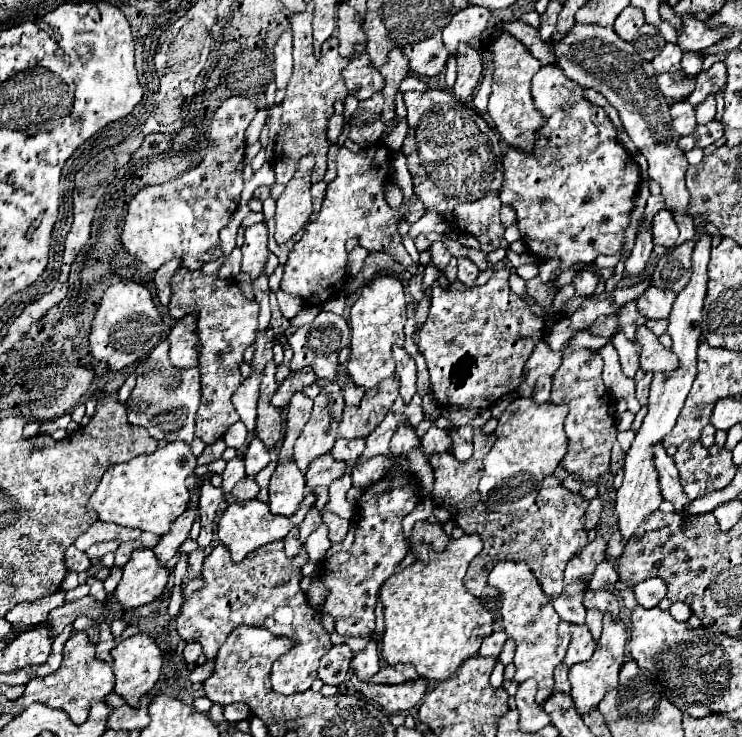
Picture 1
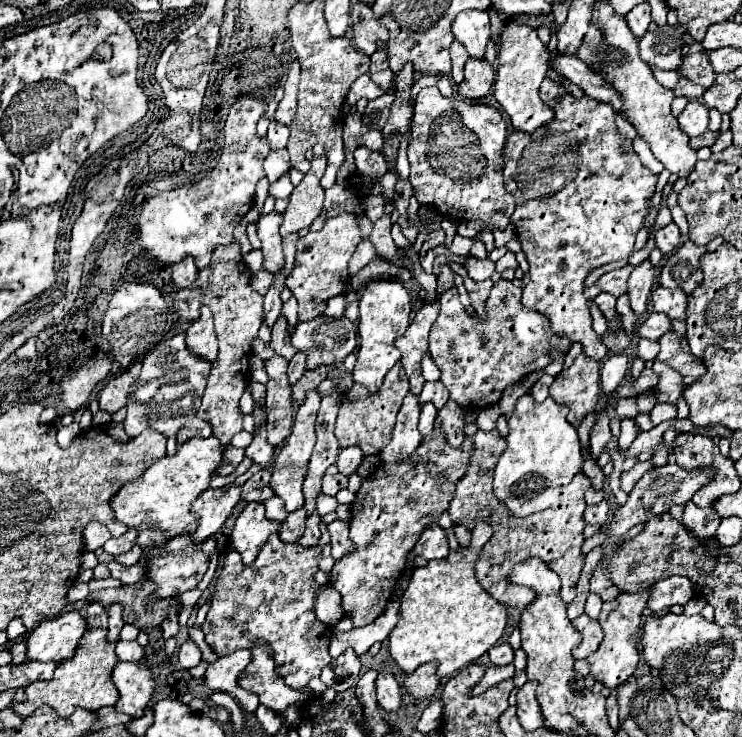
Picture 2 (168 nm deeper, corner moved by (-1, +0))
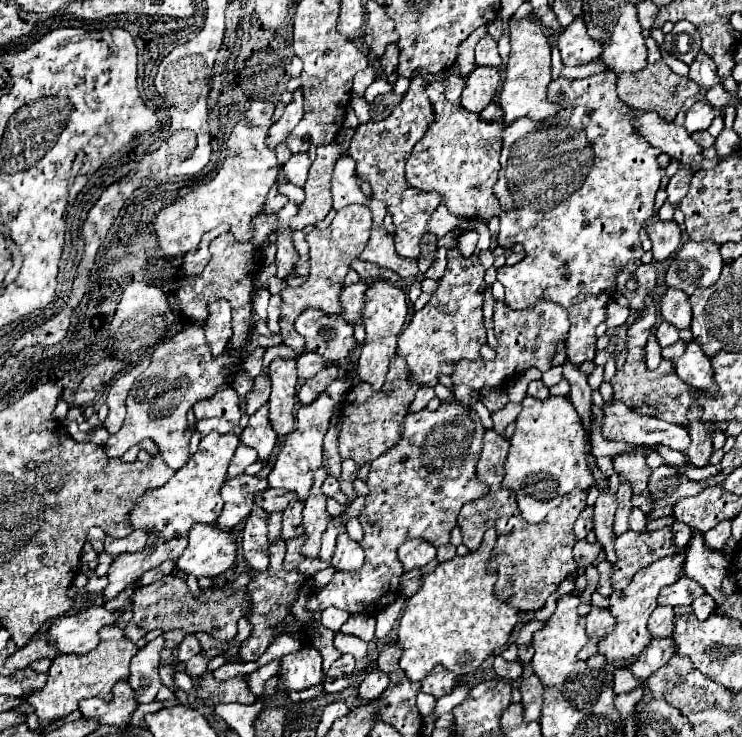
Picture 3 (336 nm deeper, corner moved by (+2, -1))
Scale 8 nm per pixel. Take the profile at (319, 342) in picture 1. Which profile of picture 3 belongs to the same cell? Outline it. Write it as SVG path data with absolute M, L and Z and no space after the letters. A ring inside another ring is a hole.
M307 309L299 315L295 329L305 337L307 351L321 355L327 365L345 359L357 347L353 327L341 315Z

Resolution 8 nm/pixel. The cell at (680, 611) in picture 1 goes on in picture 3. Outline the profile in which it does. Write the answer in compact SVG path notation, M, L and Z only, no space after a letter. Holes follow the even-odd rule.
M701 595L695 603L693 603L693 615L697 619L709 619L713 613L715 613L715 601L711 599L711 595Z

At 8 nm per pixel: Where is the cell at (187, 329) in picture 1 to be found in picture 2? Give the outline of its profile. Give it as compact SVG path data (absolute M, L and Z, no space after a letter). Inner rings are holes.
M202 306L200 318L188 326L186 346L198 358L204 358L208 362L216 360L218 342L216 342L216 334L214 334L214 326L212 326L212 312L208 306Z

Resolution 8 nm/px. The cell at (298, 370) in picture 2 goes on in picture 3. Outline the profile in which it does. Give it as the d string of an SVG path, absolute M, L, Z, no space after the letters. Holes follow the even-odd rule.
M303 351L299 357L297 357L297 371L299 371L299 383L303 383L305 379L313 377L317 371L321 371L325 367L323 363L323 357L315 355L315 353L309 353L309 351Z

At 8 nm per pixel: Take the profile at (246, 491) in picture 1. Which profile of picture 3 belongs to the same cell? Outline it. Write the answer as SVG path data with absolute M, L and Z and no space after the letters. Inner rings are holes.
M267 489L255 497L255 505L265 509L267 513L273 513L284 511L291 499L295 499L295 497L284 489Z

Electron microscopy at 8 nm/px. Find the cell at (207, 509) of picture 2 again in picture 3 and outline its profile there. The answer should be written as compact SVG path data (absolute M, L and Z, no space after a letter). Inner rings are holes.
M239 475L235 479L229 479L221 489L225 507L217 519L217 525L221 529L231 529L237 523L241 523L251 513L255 495L265 489L269 489L267 479L259 479L251 475Z

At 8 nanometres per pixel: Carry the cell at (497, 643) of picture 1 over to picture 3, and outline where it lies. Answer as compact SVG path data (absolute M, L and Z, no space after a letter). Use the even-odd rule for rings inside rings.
M501 655L495 657L493 669L495 669L495 673L497 673L501 679L505 679L505 681L519 679L521 673L523 673L523 665L521 665L521 663L517 663L517 661L515 661L515 663L509 663L509 661L505 661Z

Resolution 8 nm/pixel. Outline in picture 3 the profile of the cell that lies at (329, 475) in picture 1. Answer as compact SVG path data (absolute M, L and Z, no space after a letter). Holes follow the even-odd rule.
M327 477L327 479L325 479L325 483L323 483L323 493L325 493L325 497L333 497L333 499L337 499L339 503L349 505L349 497L343 495L343 491L341 491L341 487L339 487L339 481L337 481L335 477Z

